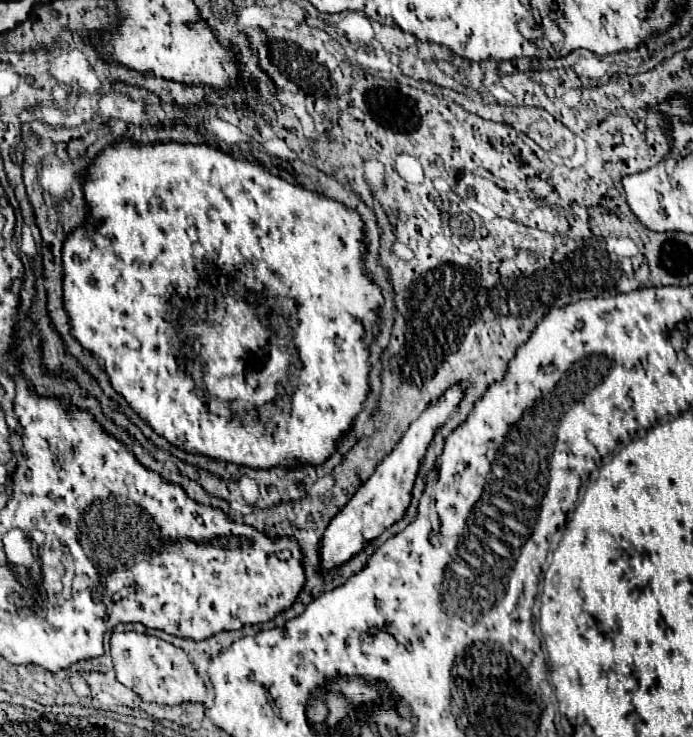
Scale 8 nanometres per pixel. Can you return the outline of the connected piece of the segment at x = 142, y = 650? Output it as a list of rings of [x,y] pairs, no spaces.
[[[129,631],[129,633],[113,633],[111,637],[111,657],[115,665],[117,679],[135,691],[145,701],[155,701],[159,705],[179,705],[185,701],[201,703],[205,701],[207,689],[191,665],[185,651],[173,647],[167,641],[157,637]]]

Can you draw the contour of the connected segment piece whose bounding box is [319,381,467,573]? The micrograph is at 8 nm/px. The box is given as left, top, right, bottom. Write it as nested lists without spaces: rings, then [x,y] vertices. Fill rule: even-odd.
[[[467,381],[453,383],[437,401],[433,401],[419,417],[411,423],[403,439],[397,443],[397,447],[377,465],[375,473],[359,487],[359,491],[353,495],[353,499],[337,513],[337,517],[329,523],[329,527],[323,533],[319,559],[321,559],[321,573],[329,573],[335,567],[341,567],[351,557],[359,555],[373,539],[377,539],[385,529],[401,521],[409,509],[411,503],[411,491],[415,485],[415,479],[419,475],[421,461],[431,447],[433,435],[437,429],[445,425],[445,421],[453,415],[453,411],[459,407],[459,401],[463,399],[467,389]]]

